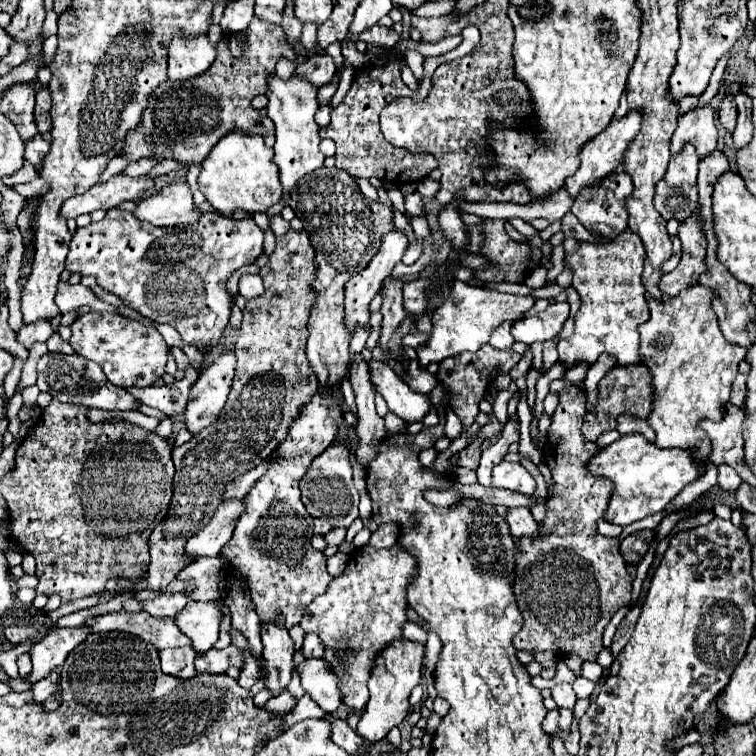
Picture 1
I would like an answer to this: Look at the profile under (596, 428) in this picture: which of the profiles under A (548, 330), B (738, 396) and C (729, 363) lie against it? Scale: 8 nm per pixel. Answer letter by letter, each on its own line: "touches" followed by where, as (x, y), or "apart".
A: apart
B: apart
C: touches (653, 387)

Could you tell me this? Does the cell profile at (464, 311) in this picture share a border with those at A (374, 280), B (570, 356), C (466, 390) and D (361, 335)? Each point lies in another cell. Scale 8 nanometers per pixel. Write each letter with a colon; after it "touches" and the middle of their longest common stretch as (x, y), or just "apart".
A: apart
B: apart
C: touches (464, 351)
D: apart

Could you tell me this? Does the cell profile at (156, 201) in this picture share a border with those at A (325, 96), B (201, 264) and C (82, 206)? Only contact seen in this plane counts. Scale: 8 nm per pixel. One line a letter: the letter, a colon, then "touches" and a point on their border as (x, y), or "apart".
A: apart
B: touches (164, 226)
C: touches (144, 195)

